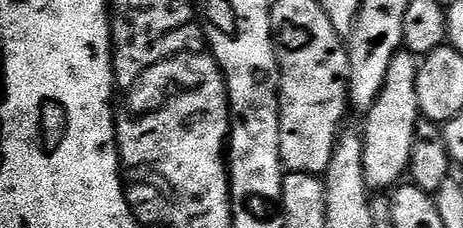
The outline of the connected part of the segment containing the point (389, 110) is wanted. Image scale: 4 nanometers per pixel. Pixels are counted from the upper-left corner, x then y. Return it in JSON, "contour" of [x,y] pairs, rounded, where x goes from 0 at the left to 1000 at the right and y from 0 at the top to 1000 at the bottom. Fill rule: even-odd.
{"contour":[[[857,228],[838,289],[838,316],[829,325],[829,368],[812,447],[788,496],[790,579],[784,575],[780,601],[786,658],[784,772],[793,829],[849,829],[879,768],[886,728],[886,627],[894,614],[894,557],[907,522],[898,430],[905,276],[905,250],[892,246],[888,228]]]}

